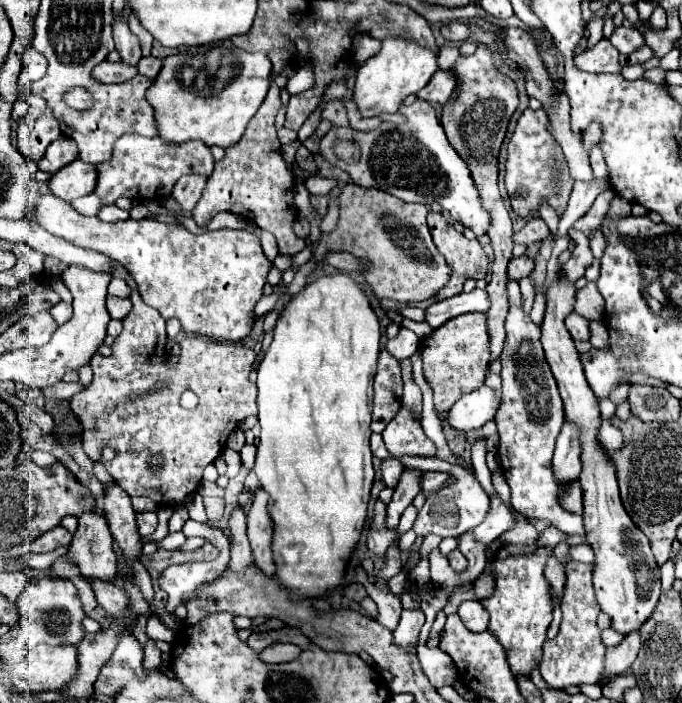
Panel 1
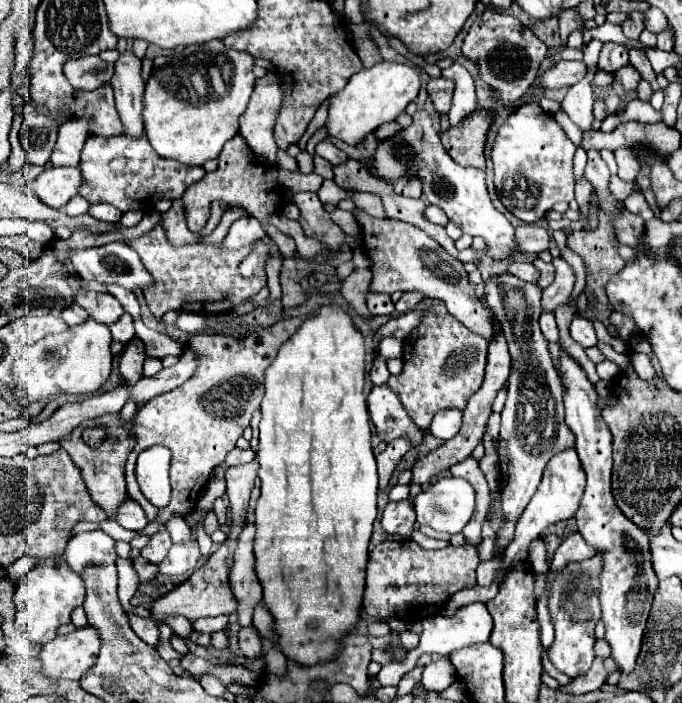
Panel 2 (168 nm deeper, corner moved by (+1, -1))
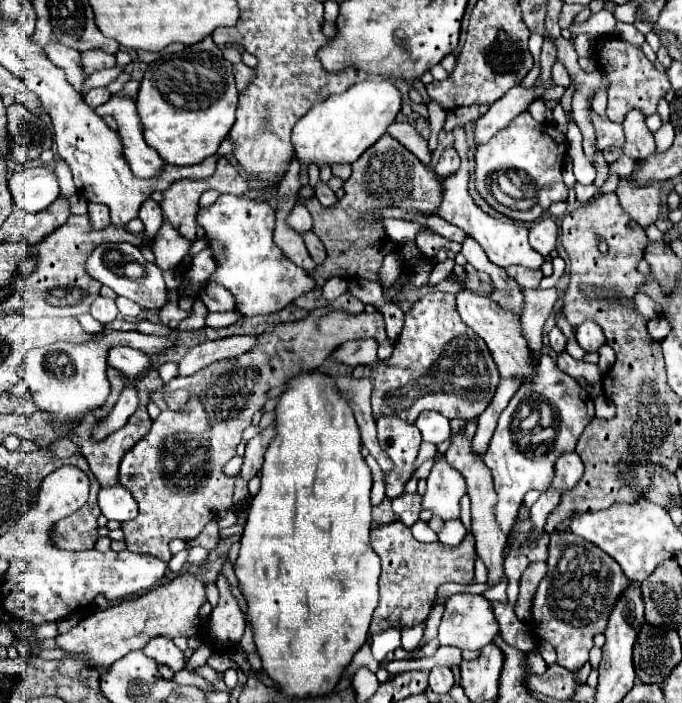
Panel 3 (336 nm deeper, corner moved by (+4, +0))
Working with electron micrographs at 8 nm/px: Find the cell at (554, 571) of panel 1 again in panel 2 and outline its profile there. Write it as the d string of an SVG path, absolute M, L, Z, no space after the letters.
M542 540L532 542L530 554L532 554L532 568L536 572L546 572L548 564L546 564L546 552L544 552L544 542Z

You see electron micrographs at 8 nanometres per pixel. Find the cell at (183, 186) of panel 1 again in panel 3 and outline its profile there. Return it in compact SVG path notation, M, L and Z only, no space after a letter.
M163 221L161 229L155 235L155 243L153 243L153 253L155 253L155 263L167 271L167 269L175 269L183 257L189 253L193 241L187 241L179 231L175 231L175 227L169 225L169 221Z

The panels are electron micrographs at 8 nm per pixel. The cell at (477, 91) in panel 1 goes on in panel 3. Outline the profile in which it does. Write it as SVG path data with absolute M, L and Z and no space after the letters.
M447 147L441 153L441 157L439 157L439 163L435 167L435 173L439 177L447 177L449 173L455 173L457 169L459 169L459 155L457 155L457 151L453 147Z

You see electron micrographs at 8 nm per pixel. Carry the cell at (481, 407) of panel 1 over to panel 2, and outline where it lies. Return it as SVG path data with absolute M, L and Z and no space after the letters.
M440 410L440 412L434 414L428 432L434 438L446 442L446 440L454 438L454 434L458 434L460 426L462 426L462 412L458 412L458 410Z

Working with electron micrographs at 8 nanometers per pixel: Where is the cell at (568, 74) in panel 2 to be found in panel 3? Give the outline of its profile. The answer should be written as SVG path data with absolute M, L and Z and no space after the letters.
M549 77L547 81L535 83L531 87L523 87L517 85L513 89L509 89L499 101L495 101L489 111L475 123L475 139L477 143L487 143L499 129L507 127L511 119L515 119L519 113L527 111L527 107L537 101L543 99L545 93L549 89L555 87L553 77Z

